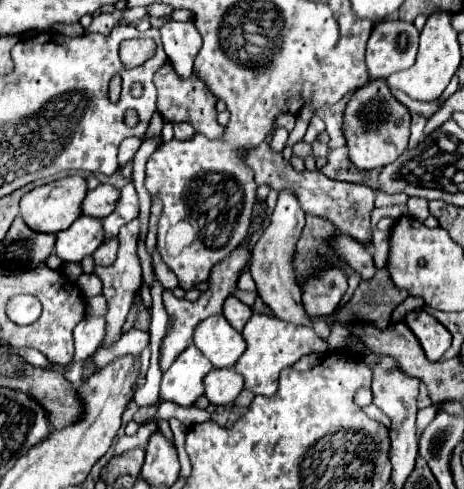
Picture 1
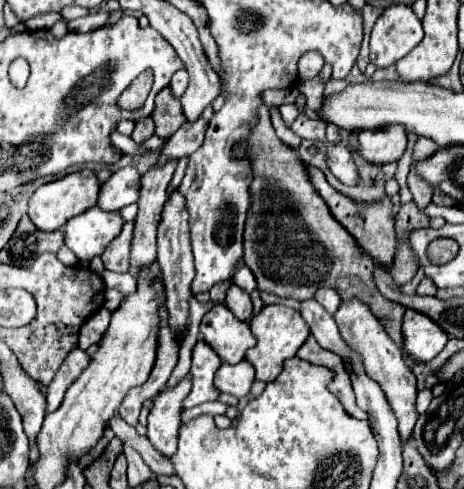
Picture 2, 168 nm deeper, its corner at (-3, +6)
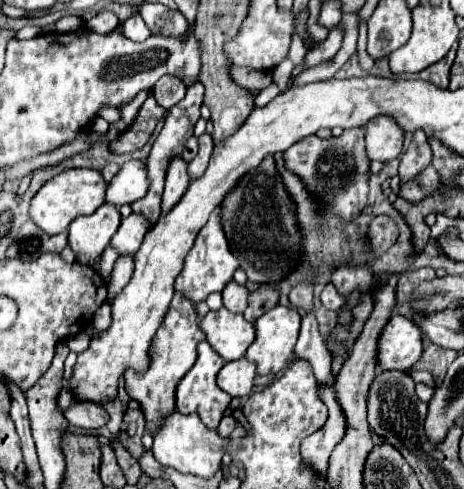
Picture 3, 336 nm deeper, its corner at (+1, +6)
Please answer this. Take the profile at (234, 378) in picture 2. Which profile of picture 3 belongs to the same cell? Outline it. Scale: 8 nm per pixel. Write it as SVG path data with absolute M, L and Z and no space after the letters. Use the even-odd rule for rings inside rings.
M240 358L240 360L224 364L222 370L218 372L216 382L230 396L242 398L252 392L254 376L256 376L256 366L252 362L248 362L246 358Z

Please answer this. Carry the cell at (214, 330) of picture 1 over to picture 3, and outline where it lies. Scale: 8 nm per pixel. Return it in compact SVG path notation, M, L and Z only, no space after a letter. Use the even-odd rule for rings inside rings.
M226 308L208 312L200 320L200 330L206 334L208 344L224 358L224 362L242 358L248 346L254 342L254 326L246 322L242 314L234 314Z

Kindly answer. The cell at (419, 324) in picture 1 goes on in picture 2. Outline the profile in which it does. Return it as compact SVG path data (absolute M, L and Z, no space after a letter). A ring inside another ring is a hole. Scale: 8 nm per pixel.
M416 310L404 312L402 354L416 364L430 362L448 342L448 334L436 322Z

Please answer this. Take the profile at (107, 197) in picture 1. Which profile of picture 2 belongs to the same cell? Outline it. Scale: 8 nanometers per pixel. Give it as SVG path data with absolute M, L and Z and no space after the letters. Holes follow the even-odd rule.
M134 166L120 168L112 174L108 182L102 184L98 194L98 206L102 210L122 210L140 198L140 174Z

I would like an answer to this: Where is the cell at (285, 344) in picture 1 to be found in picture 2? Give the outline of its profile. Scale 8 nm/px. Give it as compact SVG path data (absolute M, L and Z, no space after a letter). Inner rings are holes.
M284 304L264 306L262 312L250 320L250 328L258 338L258 344L246 352L246 360L256 368L256 380L262 380L262 382L272 382L282 372L284 360L294 358L298 348L310 336L310 330L304 318L300 318L300 312Z

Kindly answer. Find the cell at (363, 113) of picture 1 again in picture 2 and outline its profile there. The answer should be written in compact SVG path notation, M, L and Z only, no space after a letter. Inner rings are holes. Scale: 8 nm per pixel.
M386 126L378 130L360 130L360 156L372 164L396 162L406 150L406 132L402 126Z

